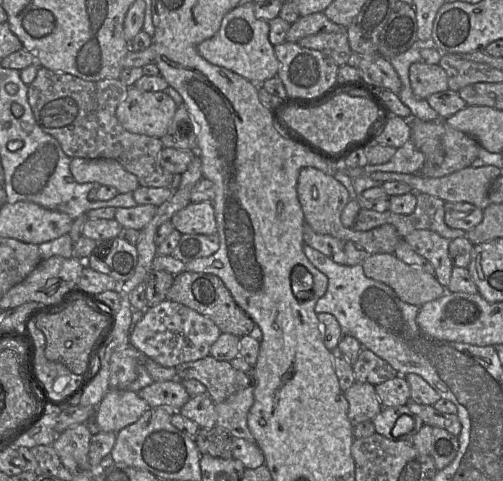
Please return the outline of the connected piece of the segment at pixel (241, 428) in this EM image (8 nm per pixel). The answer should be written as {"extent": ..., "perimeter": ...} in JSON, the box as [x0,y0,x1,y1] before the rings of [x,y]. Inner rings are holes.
{"extent":[215,356,255,443],"perimeter":[[[238,356],[230,361],[232,367],[249,377],[249,385],[215,406],[217,426],[226,430],[233,438],[242,438],[255,443],[248,428],[248,413],[254,402],[255,368]]]}

